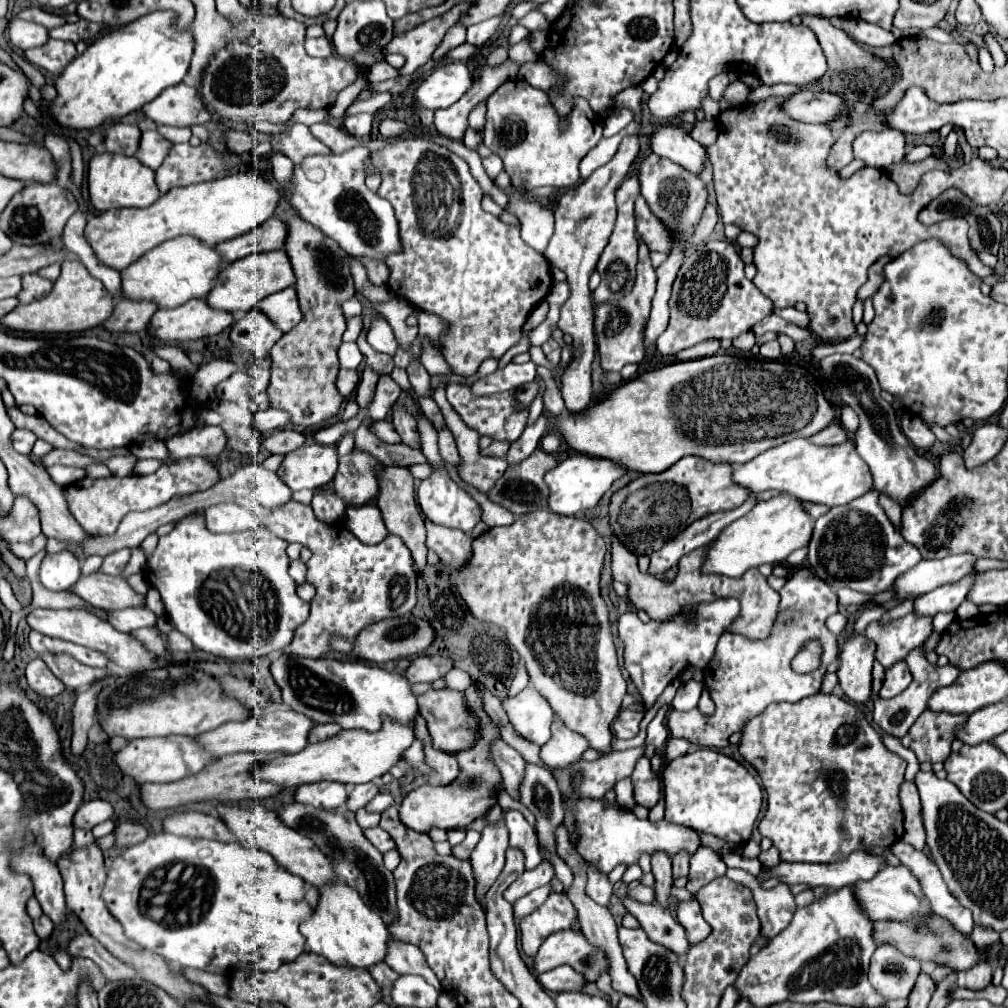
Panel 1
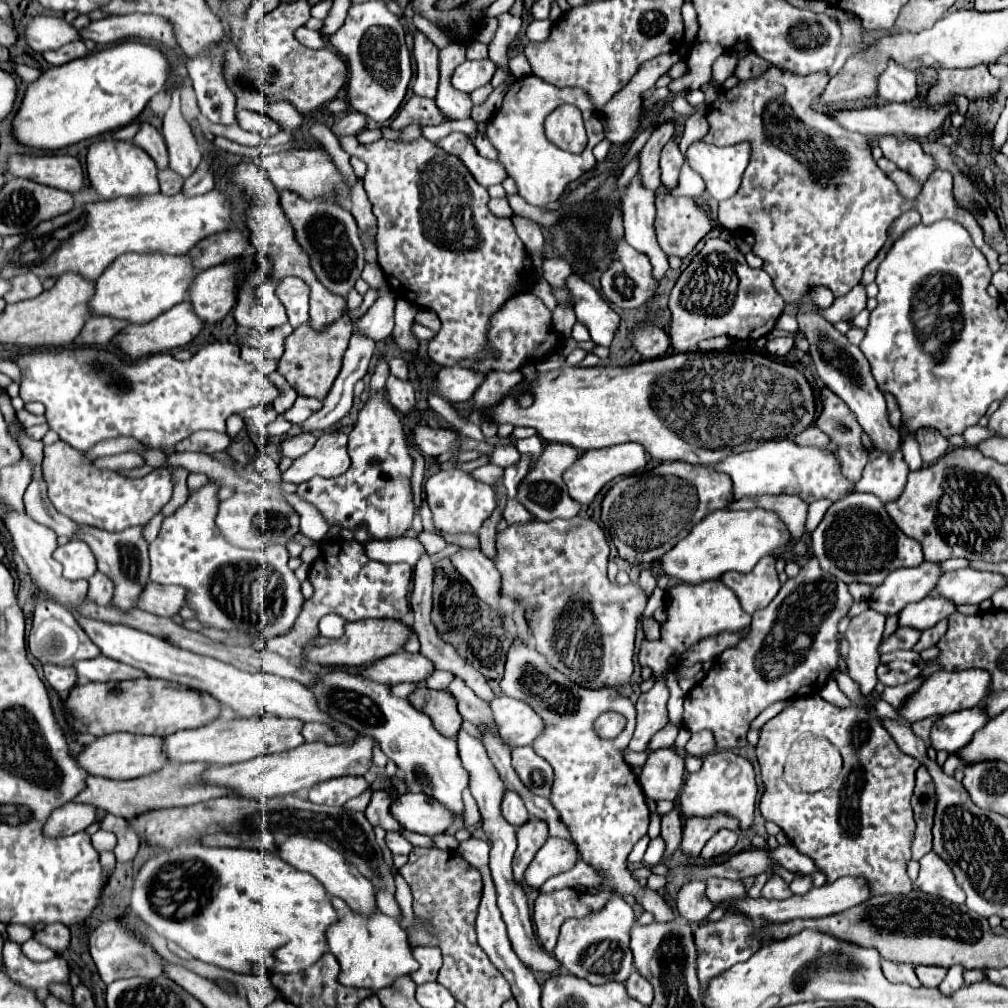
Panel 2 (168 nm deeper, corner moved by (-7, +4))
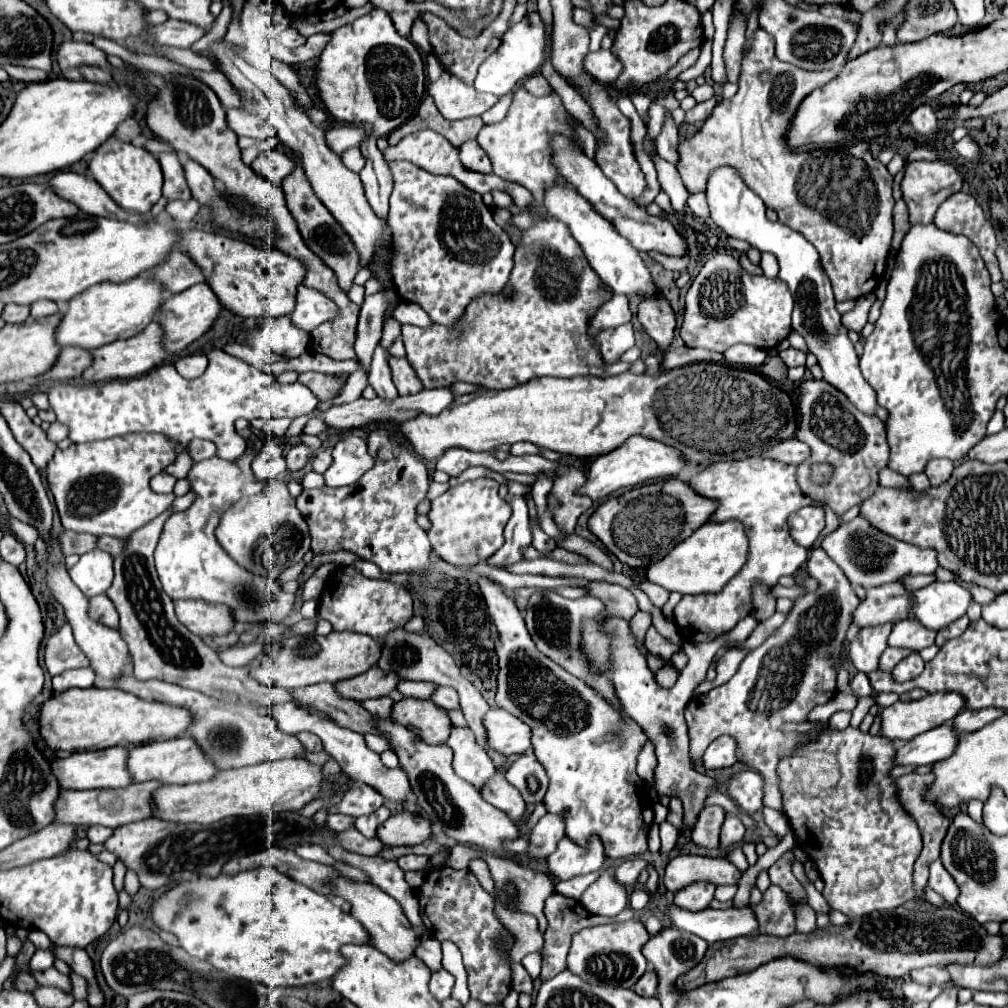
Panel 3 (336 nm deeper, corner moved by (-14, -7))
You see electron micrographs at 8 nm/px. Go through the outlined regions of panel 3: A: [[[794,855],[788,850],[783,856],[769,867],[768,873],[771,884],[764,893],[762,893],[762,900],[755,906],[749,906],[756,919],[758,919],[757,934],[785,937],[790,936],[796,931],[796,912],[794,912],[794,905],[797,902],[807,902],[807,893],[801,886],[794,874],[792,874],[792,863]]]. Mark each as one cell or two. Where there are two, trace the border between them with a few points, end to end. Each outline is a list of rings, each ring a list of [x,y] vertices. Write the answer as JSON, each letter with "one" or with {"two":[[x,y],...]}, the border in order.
{"A":{"two":[[772,883],[784,889],[795,902]]}}

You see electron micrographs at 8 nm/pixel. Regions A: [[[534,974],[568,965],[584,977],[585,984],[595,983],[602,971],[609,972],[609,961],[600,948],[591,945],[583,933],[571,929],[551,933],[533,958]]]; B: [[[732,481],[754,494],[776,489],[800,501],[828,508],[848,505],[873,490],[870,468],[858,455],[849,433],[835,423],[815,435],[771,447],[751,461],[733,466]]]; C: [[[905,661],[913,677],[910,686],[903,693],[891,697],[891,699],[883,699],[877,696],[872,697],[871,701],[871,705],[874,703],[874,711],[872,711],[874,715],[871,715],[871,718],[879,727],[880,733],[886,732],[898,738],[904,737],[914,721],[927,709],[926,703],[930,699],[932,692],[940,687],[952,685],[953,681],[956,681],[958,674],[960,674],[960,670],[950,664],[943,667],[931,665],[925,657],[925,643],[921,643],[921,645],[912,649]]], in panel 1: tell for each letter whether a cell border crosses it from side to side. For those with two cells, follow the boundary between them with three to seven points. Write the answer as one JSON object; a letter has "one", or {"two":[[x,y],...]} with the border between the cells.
{"A":"one","B":{"two":[[806,438],[819,445],[837,444],[851,438]]},"C":"one"}

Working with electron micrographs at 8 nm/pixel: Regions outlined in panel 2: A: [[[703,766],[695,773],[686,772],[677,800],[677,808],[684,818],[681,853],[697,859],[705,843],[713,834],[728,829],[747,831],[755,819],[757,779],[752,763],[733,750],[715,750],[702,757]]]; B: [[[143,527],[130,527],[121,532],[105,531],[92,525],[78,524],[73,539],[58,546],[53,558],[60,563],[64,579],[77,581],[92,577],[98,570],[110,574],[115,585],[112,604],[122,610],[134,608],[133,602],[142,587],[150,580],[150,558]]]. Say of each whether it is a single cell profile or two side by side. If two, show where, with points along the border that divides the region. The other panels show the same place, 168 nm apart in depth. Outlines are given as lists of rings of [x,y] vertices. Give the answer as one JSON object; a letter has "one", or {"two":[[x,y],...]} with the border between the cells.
{"A":{"two":[[684,818],[723,814],[731,817],[739,829]]},"B":{"two":[[73,539],[81,540],[90,549],[98,569]]}}

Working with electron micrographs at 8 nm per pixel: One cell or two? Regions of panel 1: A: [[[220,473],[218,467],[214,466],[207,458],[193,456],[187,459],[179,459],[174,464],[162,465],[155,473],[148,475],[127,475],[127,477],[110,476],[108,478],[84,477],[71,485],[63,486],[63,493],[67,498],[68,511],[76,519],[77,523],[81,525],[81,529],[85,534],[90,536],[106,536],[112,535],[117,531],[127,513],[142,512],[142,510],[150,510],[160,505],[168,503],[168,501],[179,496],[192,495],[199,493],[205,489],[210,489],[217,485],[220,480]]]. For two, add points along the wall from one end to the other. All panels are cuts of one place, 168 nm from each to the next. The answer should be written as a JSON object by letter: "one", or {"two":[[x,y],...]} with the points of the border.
{"A":"one"}

